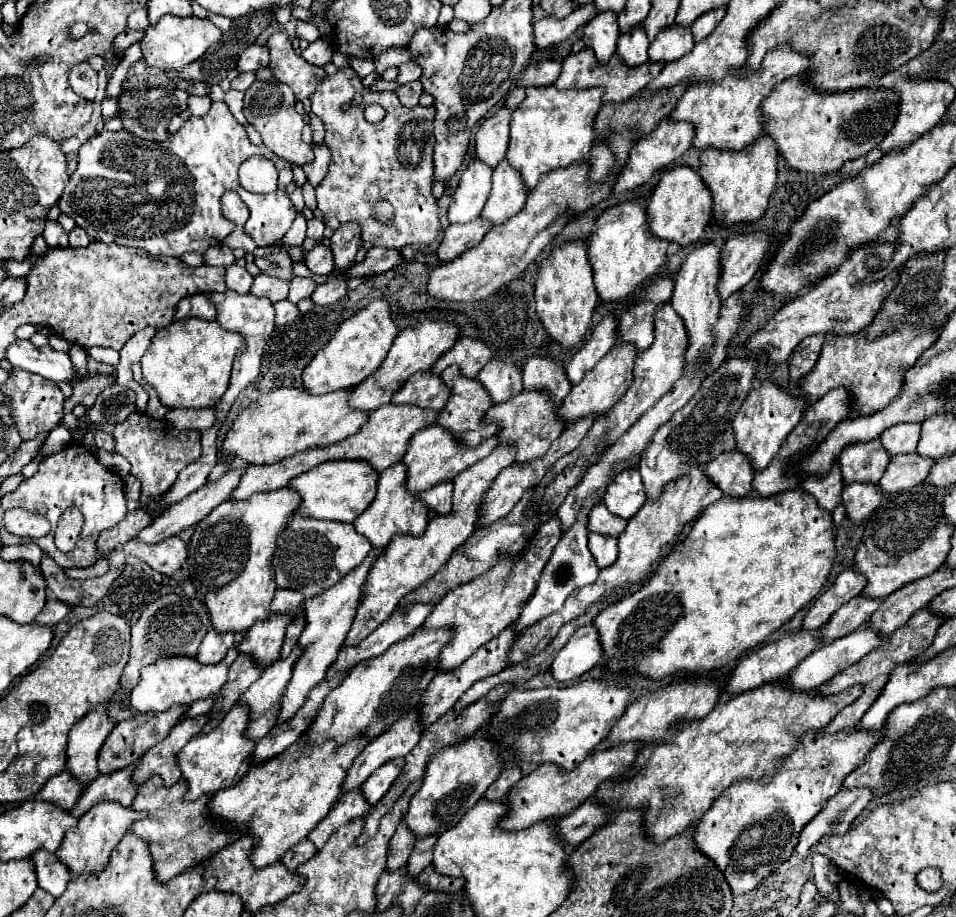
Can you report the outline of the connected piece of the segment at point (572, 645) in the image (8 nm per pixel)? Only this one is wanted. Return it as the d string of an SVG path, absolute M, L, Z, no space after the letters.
M596 625L580 627L552 663L552 675L558 681L572 681L590 671L604 655Z

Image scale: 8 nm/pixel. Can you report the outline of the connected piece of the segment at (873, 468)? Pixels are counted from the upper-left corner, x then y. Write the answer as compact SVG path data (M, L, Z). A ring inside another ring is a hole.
M880 439L866 441L866 443L864 441L850 443L838 455L844 483L854 483L854 481L878 483L882 473L886 471L888 461L890 461L890 455L882 447Z

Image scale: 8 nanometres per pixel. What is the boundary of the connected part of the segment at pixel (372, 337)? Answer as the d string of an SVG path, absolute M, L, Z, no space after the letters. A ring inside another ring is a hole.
M386 299L370 301L364 309L342 321L332 339L314 355L314 359L302 373L304 387L310 389L314 395L326 395L338 389L358 385L380 367L398 331L400 329L392 319L388 301Z

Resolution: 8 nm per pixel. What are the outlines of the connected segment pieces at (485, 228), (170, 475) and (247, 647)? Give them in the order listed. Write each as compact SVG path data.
M474 219L470 223L464 225L450 225L444 231L444 241L438 247L438 257L442 263L456 259L458 255L462 255L464 251L476 247L484 235L490 231L492 223L488 219Z
M134 413L128 415L124 423L118 423L112 431L114 435L114 451L126 457L132 465L132 475L140 481L140 509L148 509L154 503L158 503L164 493L170 491L170 487L176 483L178 473L192 461L196 461L202 455L200 447L200 431L180 431L172 427L168 421L158 421L148 417L146 413Z
M270 613L266 619L256 621L248 631L246 639L240 645L240 653L256 655L256 659L262 659L264 667L272 665L276 657L280 655L286 627L292 623L296 613L284 613L284 615L274 615Z

